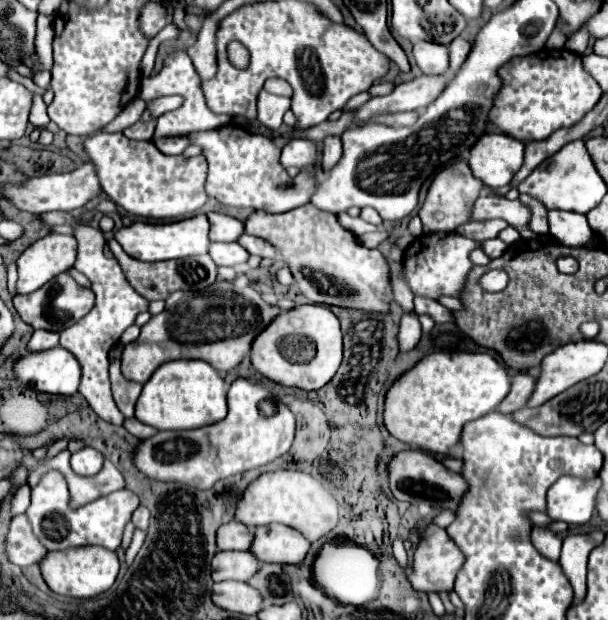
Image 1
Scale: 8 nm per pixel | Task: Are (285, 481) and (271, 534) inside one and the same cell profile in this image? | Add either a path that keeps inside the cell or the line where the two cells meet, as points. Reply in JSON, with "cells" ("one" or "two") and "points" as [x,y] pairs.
{"cells":"two","points":[[254,530],[264,525],[287,525],[292,527],[292,529],[297,529],[300,533],[304,534],[308,541],[313,542]]}

